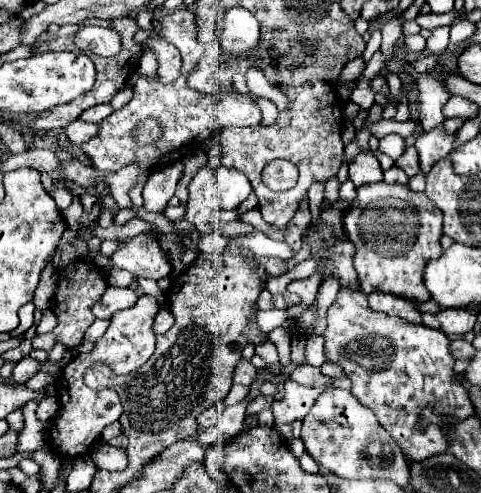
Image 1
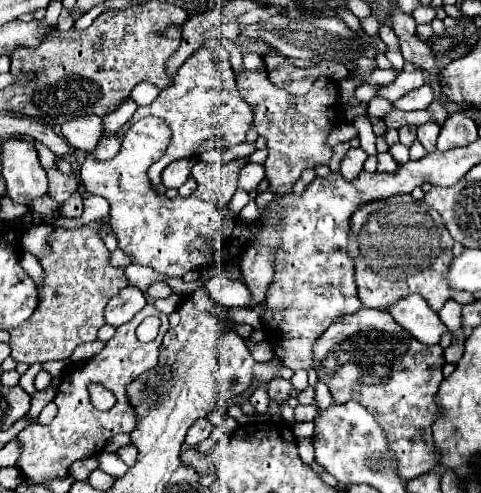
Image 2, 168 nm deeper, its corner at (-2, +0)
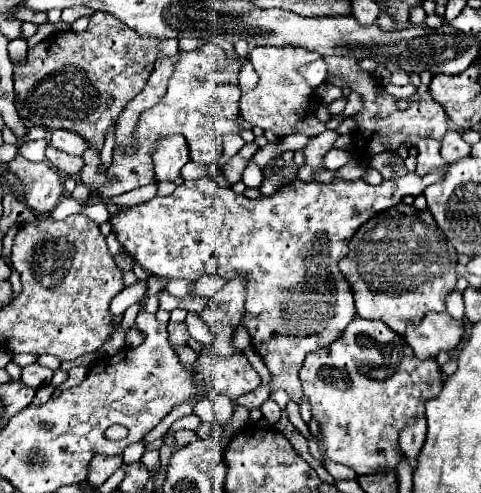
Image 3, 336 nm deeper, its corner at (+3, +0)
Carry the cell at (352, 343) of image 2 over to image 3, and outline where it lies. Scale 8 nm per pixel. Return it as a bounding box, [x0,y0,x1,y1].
[299,317,443,475]

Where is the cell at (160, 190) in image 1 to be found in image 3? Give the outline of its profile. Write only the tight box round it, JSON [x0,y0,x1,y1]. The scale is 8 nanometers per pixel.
[153,135,189,181]

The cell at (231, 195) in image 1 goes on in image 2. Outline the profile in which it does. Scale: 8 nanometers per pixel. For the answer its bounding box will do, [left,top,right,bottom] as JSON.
[238,163,266,191]

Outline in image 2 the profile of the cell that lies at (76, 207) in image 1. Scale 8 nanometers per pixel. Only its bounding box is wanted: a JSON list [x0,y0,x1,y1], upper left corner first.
[48,167,80,203]

